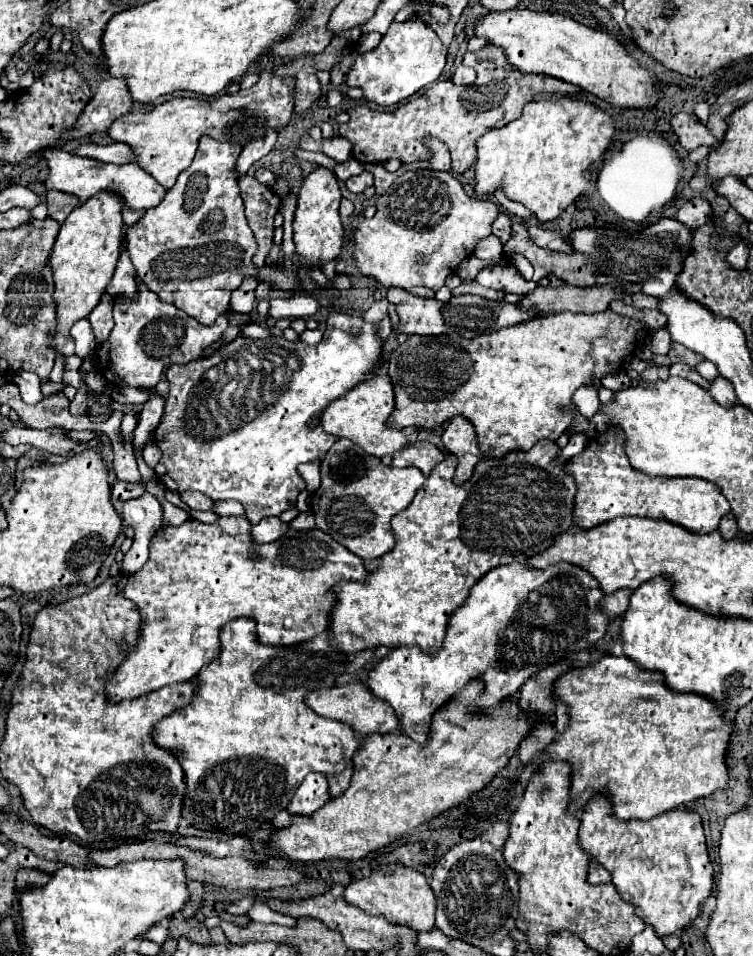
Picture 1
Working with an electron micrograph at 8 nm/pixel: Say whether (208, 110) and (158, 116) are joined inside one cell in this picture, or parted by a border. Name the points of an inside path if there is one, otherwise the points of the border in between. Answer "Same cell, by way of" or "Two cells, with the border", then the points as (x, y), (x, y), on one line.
Same cell, by way of (159, 120)

